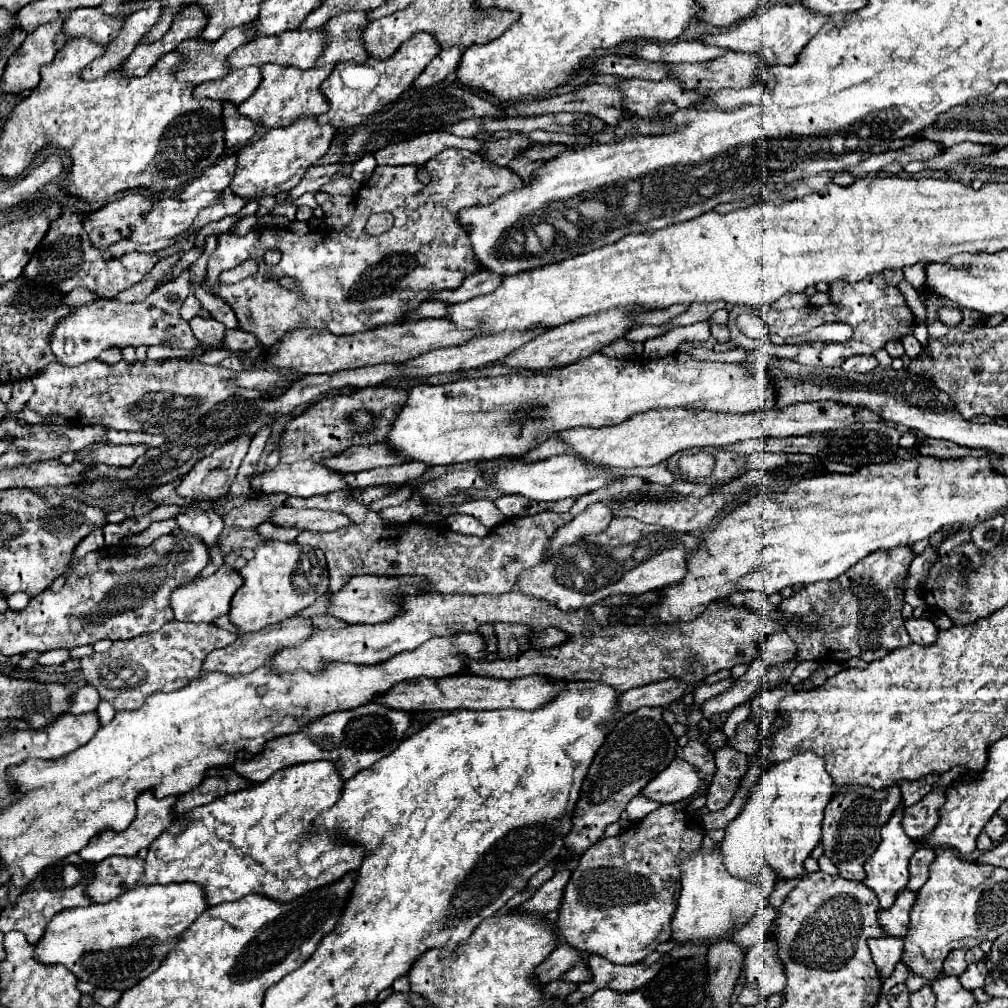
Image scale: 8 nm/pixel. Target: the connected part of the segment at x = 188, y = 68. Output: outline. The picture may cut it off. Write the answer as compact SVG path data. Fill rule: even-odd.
M254 24L240 26L228 30L222 38L214 42L206 42L200 38L192 38L186 42L180 42L180 52L186 56L184 66L178 70L180 82L208 82L216 78L224 78L228 68L228 56L244 42L250 42L256 36Z

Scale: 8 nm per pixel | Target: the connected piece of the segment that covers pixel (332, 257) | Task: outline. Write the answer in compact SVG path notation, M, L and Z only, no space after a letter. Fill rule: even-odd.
M456 148L442 150L440 154L436 154L434 158L430 158L430 160L426 162L426 170L428 170L428 174L430 174L430 182L428 182L428 184L422 184L422 182L416 178L418 168L416 168L414 164L410 164L410 166L376 166L376 170L372 172L372 176L362 184L362 188L360 188L360 192L358 192L358 198L356 198L356 212L354 212L352 222L350 222L346 228L342 228L342 230L308 232L308 234L304 234L304 236L298 236L298 234L294 234L294 232L288 230L288 228L254 228L254 230L248 232L246 236L220 234L220 236L218 236L218 246L216 246L214 254L208 258L206 282L212 284L212 286L218 286L218 296L220 296L224 302L228 302L228 304L232 306L232 310L234 310L238 322L240 322L240 328L246 330L246 332L252 332L256 338L260 338L260 344L262 344L262 346L272 346L272 344L274 344L278 338L282 338L288 330L296 330L296 328L320 328L320 330L330 330L332 334L354 334L354 332L362 332L362 330L372 330L372 328L382 326L382 324L400 322L402 316L404 316L410 308L416 308L420 302L428 300L434 292L438 292L438 290L452 290L452 288L456 288L466 276L470 276L470 274L474 274L474 272L480 270L480 266L478 266L478 262L476 262L476 258L474 258L474 254L472 254L472 248L470 248L470 242L468 242L468 234L464 234L464 230L460 230L460 226L456 226L456 214L458 214L458 210L460 210L460 208L468 208L468 206L478 206L478 204L490 204L490 202L494 202L496 198L500 198L502 194L506 194L506 192L510 192L510 190L516 190L518 186L524 184L524 182L520 180L520 176L516 176L514 172L510 174L510 170L508 170L506 166L496 166L496 164L484 162L478 154L468 152L468 150L456 150ZM374 212L390 212L390 214L396 216L394 226L392 226L388 232L380 234L380 236L372 236L372 234L368 234L368 232L364 230L364 226L366 226L370 214L374 214ZM266 248L278 248L278 250L282 252L282 260L280 260L278 266L270 268L270 266L266 266L266 264L260 264L260 258L264 256L264 250L266 250ZM248 258L256 260L256 264L258 264L258 272L256 272L254 276L244 278L244 280L240 280L240 282L236 282L236 284L220 284L220 282L218 282L218 276L220 276L224 270L236 268L238 264L242 264L242 262L248 260ZM282 276L292 276L292 278L296 278L296 280L302 284L302 296L298 296L296 292L284 290L284 288L278 284L278 278L282 278Z

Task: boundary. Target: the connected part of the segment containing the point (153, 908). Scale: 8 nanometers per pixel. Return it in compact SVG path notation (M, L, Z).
M182 882L182 884L150 884L150 886L134 886L132 890L120 894L116 900L106 904L92 904L88 908L72 908L62 910L52 918L46 926L44 938L36 944L36 958L48 964L64 964L78 980L90 982L98 988L114 988L114 990L128 990L144 980L148 974L158 970L162 960L182 934L194 924L194 920L208 908L204 888L196 882Z

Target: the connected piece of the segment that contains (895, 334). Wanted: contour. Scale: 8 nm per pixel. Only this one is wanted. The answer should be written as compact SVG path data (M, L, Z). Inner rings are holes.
M876 274L876 278L864 278L864 282L836 282L836 286L830 286L828 294L832 302L840 306L840 310L834 316L828 316L828 320L840 320L854 326L854 338L846 342L846 356L874 354L876 350L884 348L888 340L902 340L914 330L914 314L908 314L906 322L906 302L902 304L902 292L894 286L888 286L882 274Z

